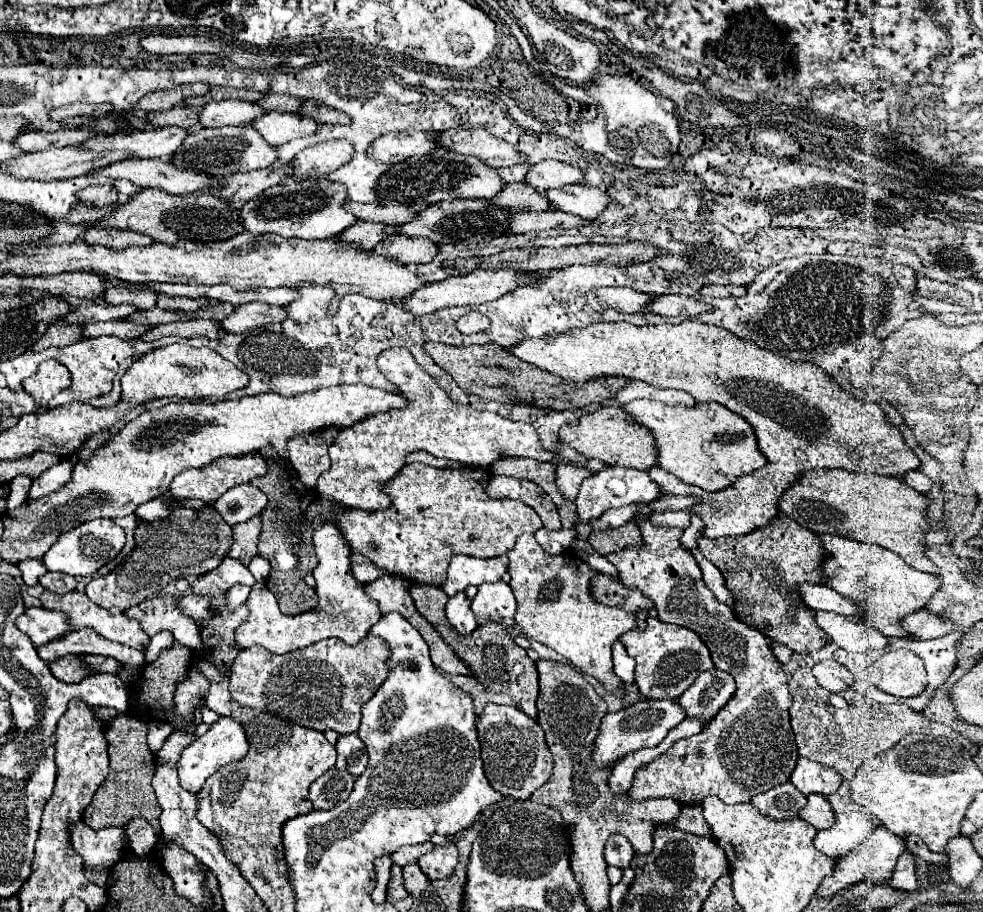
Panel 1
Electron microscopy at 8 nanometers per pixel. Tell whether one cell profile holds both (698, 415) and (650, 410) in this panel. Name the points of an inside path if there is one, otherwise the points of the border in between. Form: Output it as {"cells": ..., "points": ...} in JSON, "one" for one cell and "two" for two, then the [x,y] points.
{"cells":"one","points":[[671,426],[652,422]]}

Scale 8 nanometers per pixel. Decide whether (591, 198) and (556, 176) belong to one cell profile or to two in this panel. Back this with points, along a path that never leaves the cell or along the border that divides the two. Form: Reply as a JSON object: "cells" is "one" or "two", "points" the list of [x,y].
{"cells":"two","points":[[545,192],[548,191],[548,189],[562,188],[564,187],[564,185],[579,184]]}

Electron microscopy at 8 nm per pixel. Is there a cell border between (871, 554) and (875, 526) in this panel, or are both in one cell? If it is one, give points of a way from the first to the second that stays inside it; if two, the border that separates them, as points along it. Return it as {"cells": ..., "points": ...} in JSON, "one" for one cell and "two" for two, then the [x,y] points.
{"cells":"two","points":[[834,535],[848,537],[848,539],[861,541],[862,543],[880,545],[880,547],[885,547],[897,553],[910,565]]}

